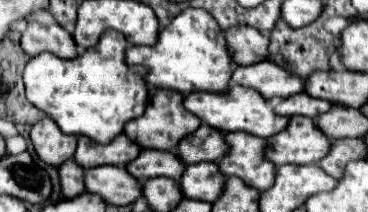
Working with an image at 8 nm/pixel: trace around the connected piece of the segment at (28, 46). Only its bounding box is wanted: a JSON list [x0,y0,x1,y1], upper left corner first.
[21,20,77,58]

